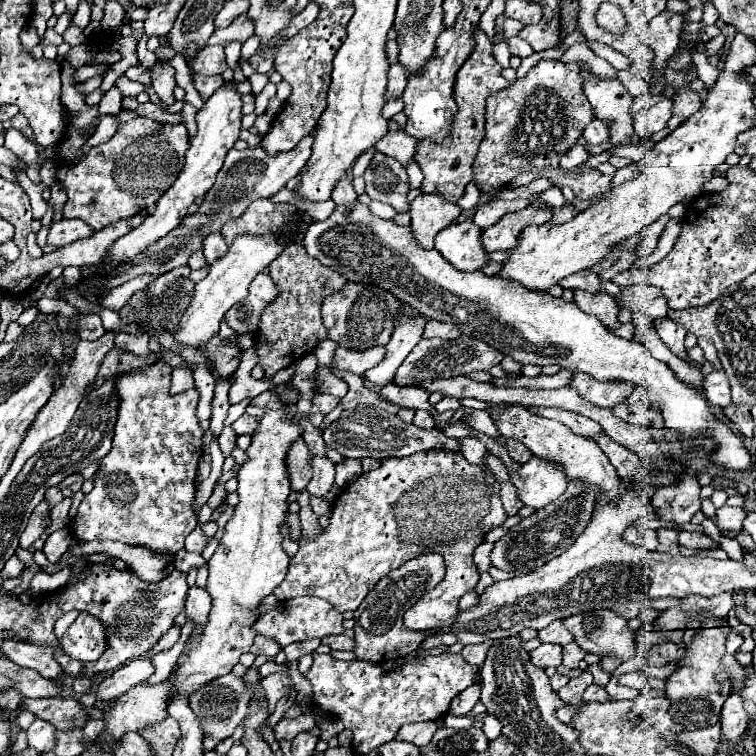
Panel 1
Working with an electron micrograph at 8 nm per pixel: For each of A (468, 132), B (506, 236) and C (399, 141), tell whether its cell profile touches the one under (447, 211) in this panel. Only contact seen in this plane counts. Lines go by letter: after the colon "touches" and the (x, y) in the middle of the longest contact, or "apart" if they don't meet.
A: touches (439, 196)
B: apart
C: apart

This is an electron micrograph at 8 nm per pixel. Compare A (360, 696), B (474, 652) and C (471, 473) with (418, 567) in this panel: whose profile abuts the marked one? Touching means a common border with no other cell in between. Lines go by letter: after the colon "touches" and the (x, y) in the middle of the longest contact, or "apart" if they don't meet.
A: touches (368, 660)
B: apart
C: touches (420, 597)

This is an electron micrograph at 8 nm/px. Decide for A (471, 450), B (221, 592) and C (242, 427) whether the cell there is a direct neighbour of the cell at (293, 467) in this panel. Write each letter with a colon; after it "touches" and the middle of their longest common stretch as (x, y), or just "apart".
A: apart
B: touches (285, 464)
C: apart

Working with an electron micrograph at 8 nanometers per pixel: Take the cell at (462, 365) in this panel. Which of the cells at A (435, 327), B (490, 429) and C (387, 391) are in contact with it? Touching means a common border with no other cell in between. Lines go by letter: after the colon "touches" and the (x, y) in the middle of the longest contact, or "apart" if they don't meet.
A: touches (441, 338)
B: apart
C: touches (405, 385)

